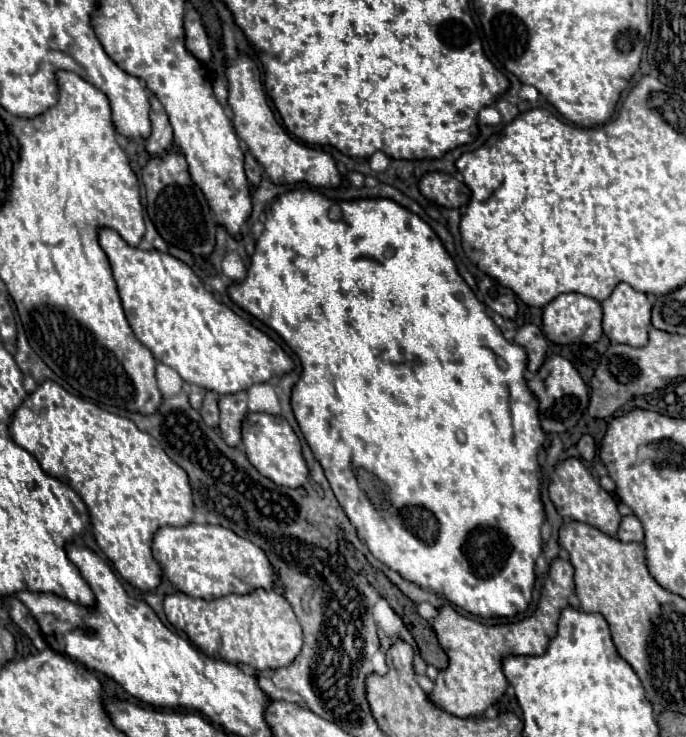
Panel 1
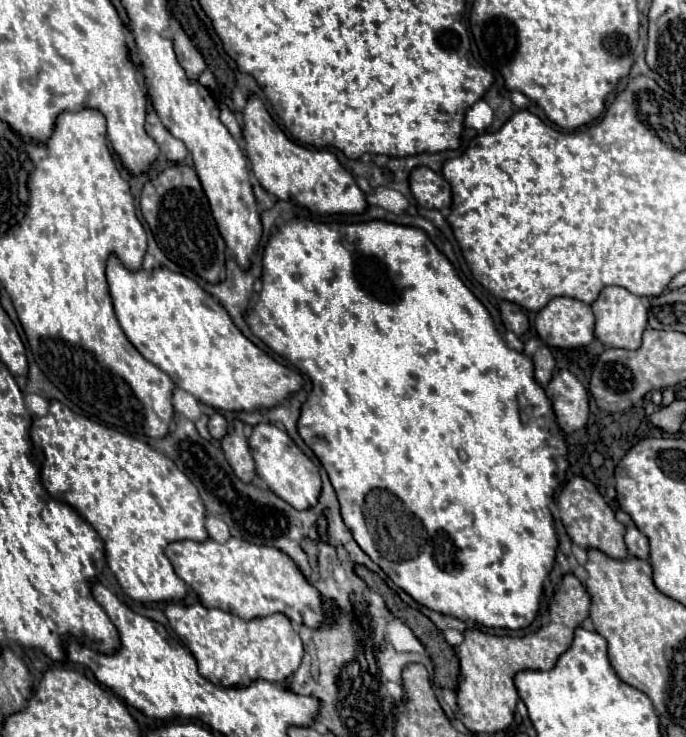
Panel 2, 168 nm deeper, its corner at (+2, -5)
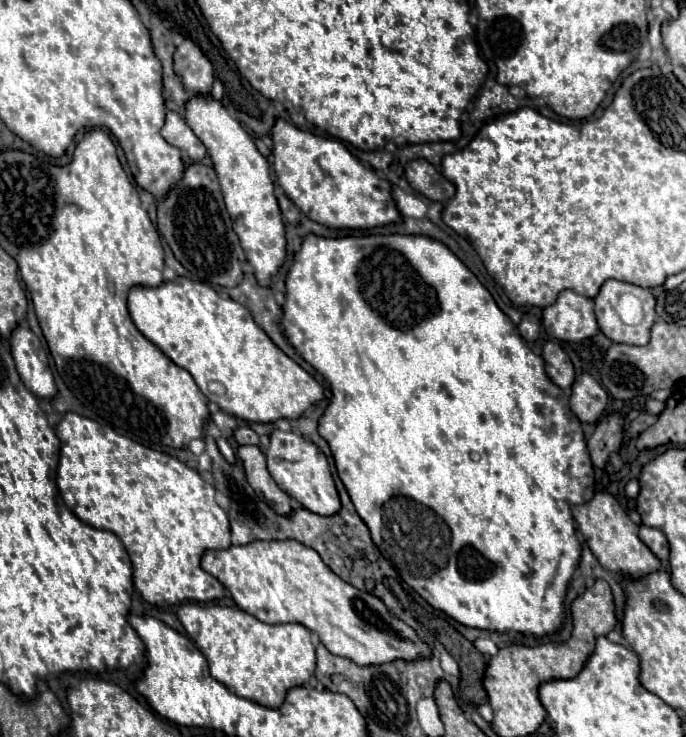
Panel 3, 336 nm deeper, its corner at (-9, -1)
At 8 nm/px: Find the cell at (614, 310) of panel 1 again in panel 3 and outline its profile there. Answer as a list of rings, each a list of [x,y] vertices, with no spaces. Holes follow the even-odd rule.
[[[610,279],[602,285],[600,293],[594,297],[594,311],[600,325],[600,331],[612,339],[614,343],[628,343],[628,345],[646,345],[650,341],[650,329],[656,319],[654,311],[654,295],[648,289]]]

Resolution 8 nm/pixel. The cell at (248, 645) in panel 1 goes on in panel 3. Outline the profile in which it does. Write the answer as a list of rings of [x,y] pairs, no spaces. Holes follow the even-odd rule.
[[[182,603],[178,619],[210,663],[210,675],[232,693],[266,707],[280,707],[290,687],[308,681],[316,667],[310,631],[300,623],[268,625],[242,609]]]

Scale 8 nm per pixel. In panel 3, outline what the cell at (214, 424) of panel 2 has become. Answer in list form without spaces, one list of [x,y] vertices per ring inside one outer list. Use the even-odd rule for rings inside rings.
[[[238,425],[234,431],[234,439],[240,445],[258,445],[258,435],[248,425]]]

